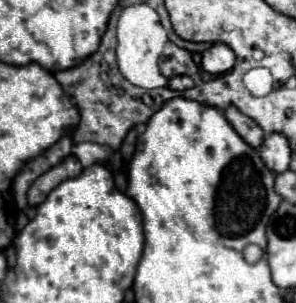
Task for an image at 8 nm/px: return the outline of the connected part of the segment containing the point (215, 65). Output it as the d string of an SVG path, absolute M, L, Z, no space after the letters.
M214 43L210 49L202 53L202 69L210 75L222 75L228 73L234 67L234 53L224 43Z

